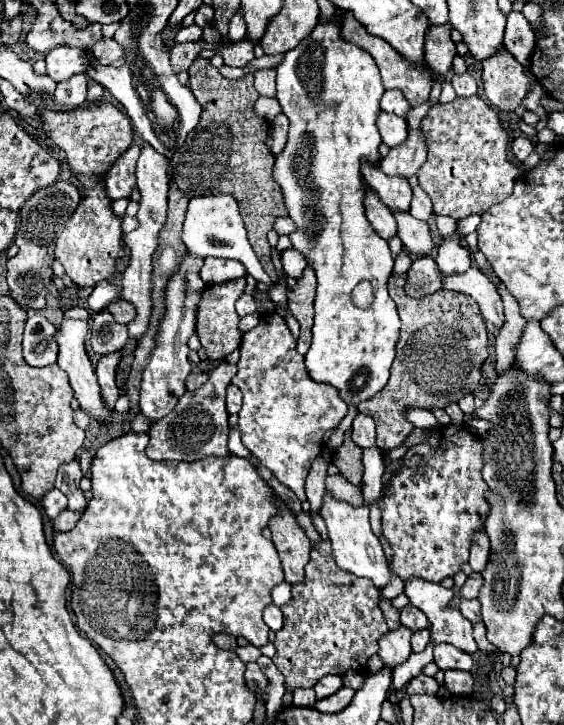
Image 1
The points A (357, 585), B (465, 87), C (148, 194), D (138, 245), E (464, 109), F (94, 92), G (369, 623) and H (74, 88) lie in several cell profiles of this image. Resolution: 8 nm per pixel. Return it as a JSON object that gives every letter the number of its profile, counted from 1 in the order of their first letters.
{"A":1,"B":2,"C":3,"D":3,"E":4,"F":5,"G":1,"H":6}

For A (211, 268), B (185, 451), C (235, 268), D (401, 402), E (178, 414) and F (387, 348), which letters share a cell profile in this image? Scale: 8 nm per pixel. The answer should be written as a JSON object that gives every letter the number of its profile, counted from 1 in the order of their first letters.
{"A":1,"B":2,"C":1,"D":3,"E":2,"F":4}

